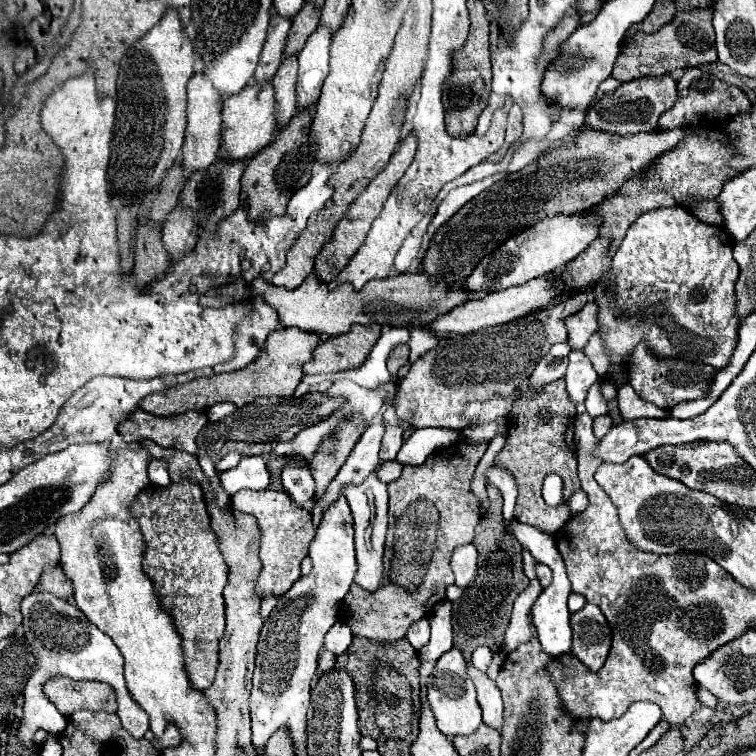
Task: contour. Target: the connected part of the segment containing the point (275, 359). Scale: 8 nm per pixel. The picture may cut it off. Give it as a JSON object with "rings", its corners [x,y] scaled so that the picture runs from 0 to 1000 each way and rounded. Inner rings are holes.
{"rings":[[[397,434],[365,437],[354,444],[352,463],[347,466],[347,471],[339,479],[333,479],[331,484],[304,492],[304,495],[262,500],[262,503],[254,503],[251,508],[233,511],[220,519],[198,521],[185,532],[185,540],[198,548],[206,548],[206,550],[235,550],[235,548],[243,548],[246,542],[272,542],[275,537],[280,537],[286,532],[310,532],[312,537],[323,537],[341,524],[384,526],[402,497],[399,484],[413,476],[415,460],[421,458],[421,452],[426,452],[426,444],[421,444],[418,439],[405,439]]]}

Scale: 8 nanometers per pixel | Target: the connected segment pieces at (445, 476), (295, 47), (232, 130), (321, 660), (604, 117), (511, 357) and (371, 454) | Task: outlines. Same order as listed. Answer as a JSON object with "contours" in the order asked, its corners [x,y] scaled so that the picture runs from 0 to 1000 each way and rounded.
{"contours":[[[[603,585],[590,595],[574,598],[556,616],[534,616],[532,630],[513,640],[516,672],[513,672],[513,706],[511,706],[511,730],[508,730],[508,767],[497,783],[476,780],[471,772],[463,775],[452,802],[450,802],[450,823],[466,831],[468,841],[489,844],[495,849],[524,849],[537,841],[537,833],[553,817],[569,815],[574,802],[590,791],[590,775],[601,772],[601,759],[595,751],[595,735],[603,722],[622,720],[627,712],[627,701],[635,690],[635,661],[622,653],[622,640],[627,632],[627,622],[638,608],[646,585],[619,587]]],[[[402,5],[394,21],[386,26],[386,37],[378,50],[378,63],[376,63],[376,77],[392,74],[399,61],[405,58],[405,50],[421,37],[423,29],[423,13],[418,13],[413,5]]],[[[357,108],[349,111],[325,111],[323,119],[312,127],[294,132],[294,183],[288,209],[299,214],[320,214],[333,209],[341,198],[352,196],[365,175],[362,159],[362,116]]],[[[426,860],[426,865],[421,868],[421,889],[426,892],[426,889],[437,886],[442,881],[442,876],[444,876],[444,868],[439,862],[434,862],[434,860]]],[[[881,98],[881,101],[857,101],[857,103],[844,103],[836,108],[823,111],[815,122],[799,127],[791,132],[775,151],[775,164],[807,177],[828,180],[828,177],[844,177],[844,175],[865,175],[868,161],[873,151],[886,146],[897,130],[894,108]]],[[[780,381],[759,384],[759,386],[751,386],[751,392],[746,392],[746,397],[738,397],[738,399],[733,399],[730,405],[725,405],[714,413],[683,421],[680,426],[640,434],[640,437],[632,437],[632,439],[624,439],[624,442],[616,442],[616,444],[582,447],[577,460],[558,468],[542,484],[542,492],[534,497],[534,503],[529,503],[526,516],[519,526],[519,537],[524,540],[526,553],[537,553],[542,545],[548,545],[548,563],[550,566],[563,566],[563,563],[577,566],[577,563],[582,563],[582,566],[611,569],[616,563],[616,556],[611,556],[611,545],[614,545],[616,534],[622,529],[646,529],[651,521],[667,524],[667,521],[677,519],[683,511],[688,511],[688,505],[696,503],[704,495],[704,489],[714,479],[714,474],[725,468],[728,458],[749,450],[746,421],[770,410],[772,402],[778,399],[778,392],[780,392]]],[[[500,550],[484,566],[484,571],[476,577],[476,582],[468,590],[468,595],[463,598],[460,608],[455,611],[455,616],[450,619],[444,632],[437,638],[431,653],[418,664],[418,672],[423,672],[429,677],[450,656],[455,640],[476,640],[497,619],[497,601],[503,595],[508,569],[511,569],[511,558],[508,558],[508,553]]]]}

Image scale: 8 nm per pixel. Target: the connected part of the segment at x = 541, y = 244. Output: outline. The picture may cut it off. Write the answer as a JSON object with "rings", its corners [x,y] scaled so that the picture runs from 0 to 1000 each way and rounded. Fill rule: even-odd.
{"rings":[[[786,280],[735,283],[720,288],[717,294],[709,294],[706,299],[669,317],[648,339],[638,341],[635,349],[627,354],[627,360],[619,365],[614,381],[630,389],[656,386],[675,378],[688,378],[704,368],[714,368],[733,357],[741,357],[778,328],[778,323],[791,312],[791,304],[794,304],[794,286]]]}

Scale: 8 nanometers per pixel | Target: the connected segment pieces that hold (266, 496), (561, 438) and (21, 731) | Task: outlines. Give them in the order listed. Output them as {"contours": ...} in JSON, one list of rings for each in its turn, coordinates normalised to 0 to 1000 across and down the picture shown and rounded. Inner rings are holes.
{"contours":[[[[317,648],[315,653],[307,656],[307,672],[336,680],[347,704],[344,712],[347,754],[344,762],[339,765],[341,787],[344,791],[373,788],[378,780],[384,780],[389,767],[397,765],[399,738],[407,734],[413,709],[417,709],[418,701],[410,679],[394,671],[378,651],[362,651],[362,648],[347,648],[347,651]]],[[[746,500],[722,508],[720,516],[709,524],[696,519],[688,529],[680,532],[680,540],[672,548],[672,579],[656,603],[656,614],[672,619],[685,638],[683,688],[712,696],[725,706],[735,706],[749,693],[749,685],[754,685],[751,659],[767,646],[759,590],[759,553],[762,537],[749,521]],[[725,627],[738,627],[746,635],[746,659],[738,669],[725,669],[717,659],[717,638]]],[[[40,786],[29,794],[29,831],[32,844],[42,854],[42,865],[48,870],[42,894],[32,910],[32,950],[24,963],[24,976],[33,987],[45,984],[44,971],[50,963],[58,963],[66,971],[82,971],[90,952],[77,939],[71,939],[71,931],[66,923],[61,923],[56,907],[69,894],[93,894],[98,899],[132,899],[146,905],[153,913],[156,921],[156,950],[161,952],[161,960],[177,974],[188,976],[196,966],[196,950],[193,942],[172,923],[172,915],[167,913],[167,899],[161,892],[161,868],[151,849],[132,836],[98,799],[79,794],[69,786]]]]}

